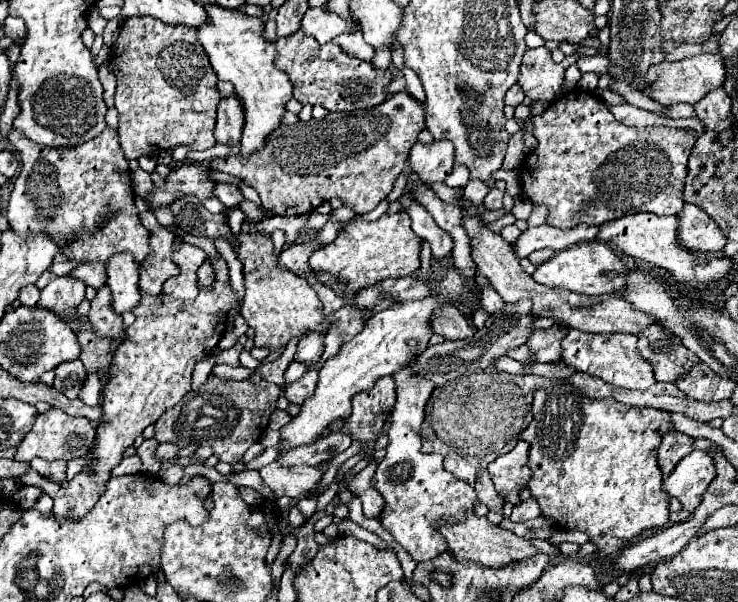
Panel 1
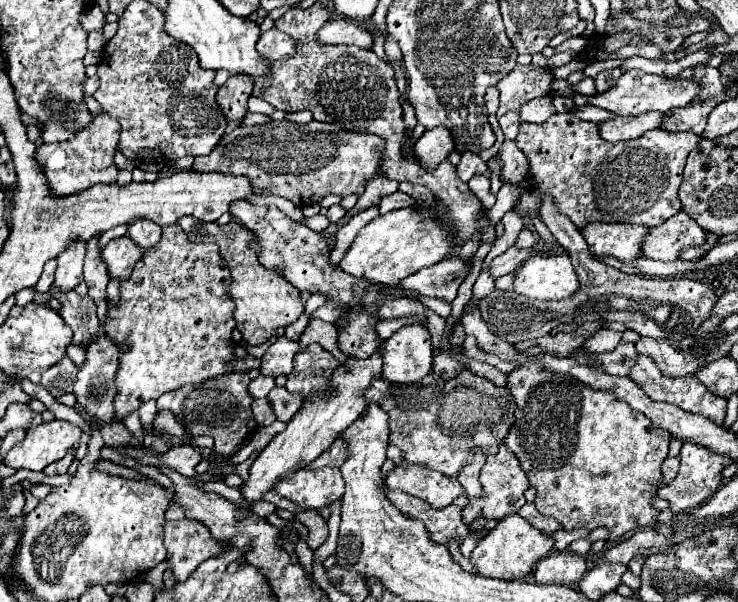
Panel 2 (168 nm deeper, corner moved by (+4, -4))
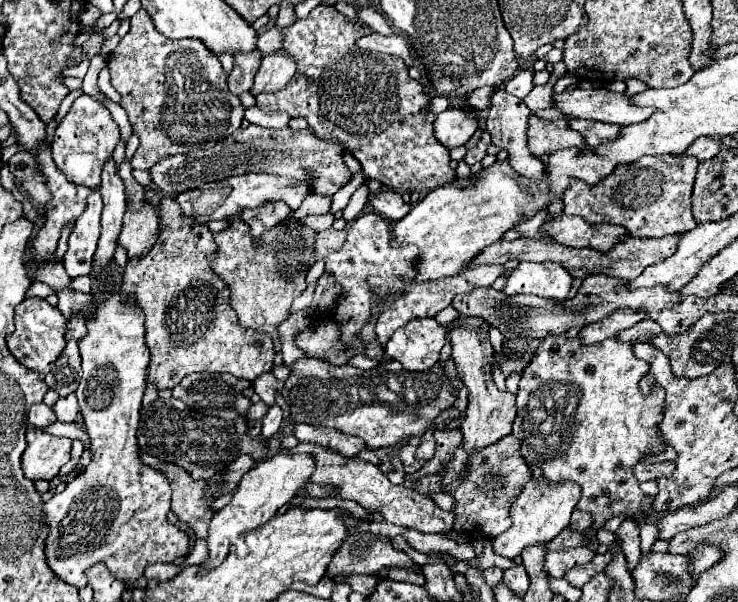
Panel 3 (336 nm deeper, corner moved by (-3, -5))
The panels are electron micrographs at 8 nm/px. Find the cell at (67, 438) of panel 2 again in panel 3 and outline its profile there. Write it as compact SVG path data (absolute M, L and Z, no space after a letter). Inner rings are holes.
M27 430L27 450L23 452L23 472L29 480L53 480L59 468L69 462L71 440L51 436L41 430Z

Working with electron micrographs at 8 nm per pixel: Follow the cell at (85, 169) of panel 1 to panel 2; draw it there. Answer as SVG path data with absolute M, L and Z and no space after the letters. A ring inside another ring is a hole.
M102 113L94 115L92 127L86 127L86 131L80 131L80 135L76 135L74 139L66 143L40 145L36 149L34 159L38 161L52 195L66 197L90 189L96 183L106 183L106 185L116 183L118 167L114 163L114 153L118 139L120 139L120 123L116 123L116 119L112 119L108 113Z

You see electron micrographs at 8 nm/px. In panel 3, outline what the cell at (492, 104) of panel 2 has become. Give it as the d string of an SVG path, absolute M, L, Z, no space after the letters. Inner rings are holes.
M481 86L481 88L475 88L471 94L467 94L463 100L477 110L485 110L489 104L491 92L493 92L493 86Z

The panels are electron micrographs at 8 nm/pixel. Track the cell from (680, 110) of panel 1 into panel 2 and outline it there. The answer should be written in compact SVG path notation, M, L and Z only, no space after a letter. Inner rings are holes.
M648 111L648 113L636 115L636 117L616 117L616 119L600 125L600 135L602 135L602 139L610 139L612 143L636 139L644 131L660 127L662 121L664 121L664 115L656 113L656 111Z

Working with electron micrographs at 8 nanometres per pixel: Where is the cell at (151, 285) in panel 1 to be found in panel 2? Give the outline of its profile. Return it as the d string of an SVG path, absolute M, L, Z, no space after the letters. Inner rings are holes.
M140 221L136 225L128 225L128 237L136 241L142 251L148 251L160 241L160 227L152 221Z

